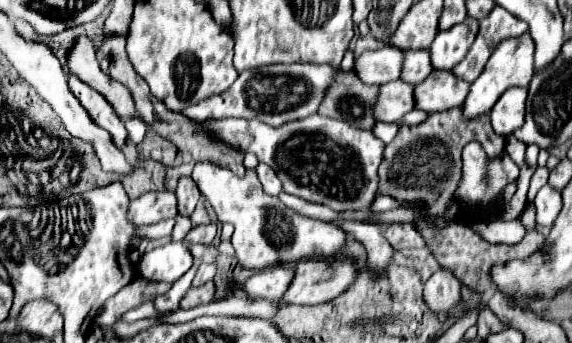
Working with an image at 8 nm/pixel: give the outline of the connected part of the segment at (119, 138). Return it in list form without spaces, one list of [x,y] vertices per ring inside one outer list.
[[[69,73],[69,87],[73,91],[73,95],[83,103],[83,107],[89,111],[91,119],[103,127],[105,131],[111,133],[113,141],[117,147],[125,147],[127,143],[127,129],[123,125],[123,121],[119,119],[119,115],[115,113],[115,109],[111,109],[111,103],[107,103],[107,99],[91,89],[89,85],[85,85],[81,79],[77,79],[73,73]]]

